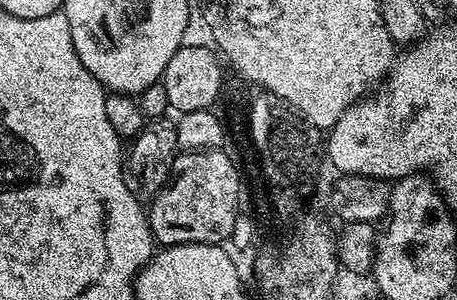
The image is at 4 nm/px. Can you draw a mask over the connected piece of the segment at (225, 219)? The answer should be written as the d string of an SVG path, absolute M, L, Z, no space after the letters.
M226 150L182 152L170 168L166 184L148 208L150 232L159 245L186 243L219 244L229 241L235 225L237 206L244 195L238 168Z

